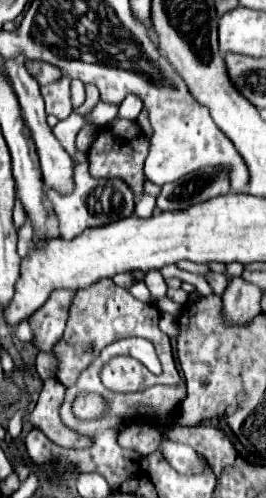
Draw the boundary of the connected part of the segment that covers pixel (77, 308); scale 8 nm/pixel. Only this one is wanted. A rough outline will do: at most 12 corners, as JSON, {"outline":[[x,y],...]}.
{"outline":[[111,279],[79,289],[57,379],[75,385],[105,345],[133,335],[155,345],[161,385],[179,385],[155,305]]}

